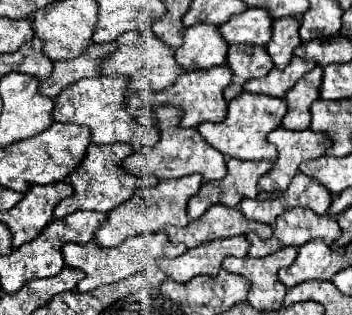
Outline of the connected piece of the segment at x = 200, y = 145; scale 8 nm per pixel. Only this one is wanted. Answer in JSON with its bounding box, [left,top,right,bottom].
[125,107,227,181]

